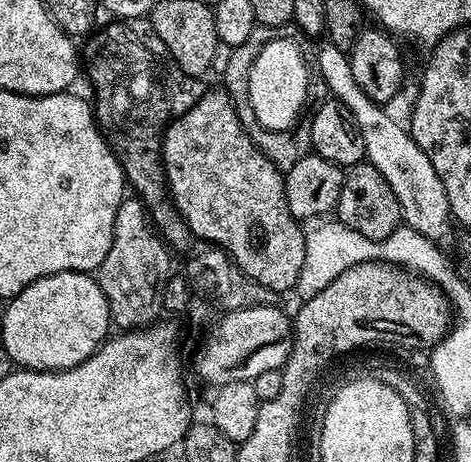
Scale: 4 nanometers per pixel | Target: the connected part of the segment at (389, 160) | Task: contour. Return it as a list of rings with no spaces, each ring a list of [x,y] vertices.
[[[363,90],[341,92],[335,99],[343,105],[350,106],[356,125],[363,134],[366,159],[390,183],[391,190],[394,191],[395,198],[399,201],[404,225],[423,234],[433,243],[443,243],[442,241],[448,238],[453,224],[442,180],[435,172],[427,154],[415,143],[408,129],[385,112],[387,110],[382,105],[369,101],[363,94]]]

